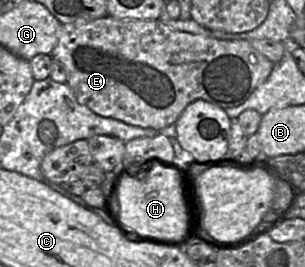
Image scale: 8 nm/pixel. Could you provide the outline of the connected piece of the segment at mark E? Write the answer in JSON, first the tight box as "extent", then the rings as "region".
{"extent":[50,16,274,130],"region":[[[106,16],[95,20],[77,21],[60,25],[57,29],[57,37],[57,45],[50,55],[53,61],[59,61],[63,64],[67,74],[66,84],[70,87],[78,103],[85,105],[102,117],[113,118],[129,125],[157,130],[174,124],[184,109],[198,99],[208,101],[224,109],[242,104],[269,77],[274,67],[274,64],[258,52],[248,40],[221,40],[214,37],[177,31],[168,27],[160,19],[118,19]]]}

